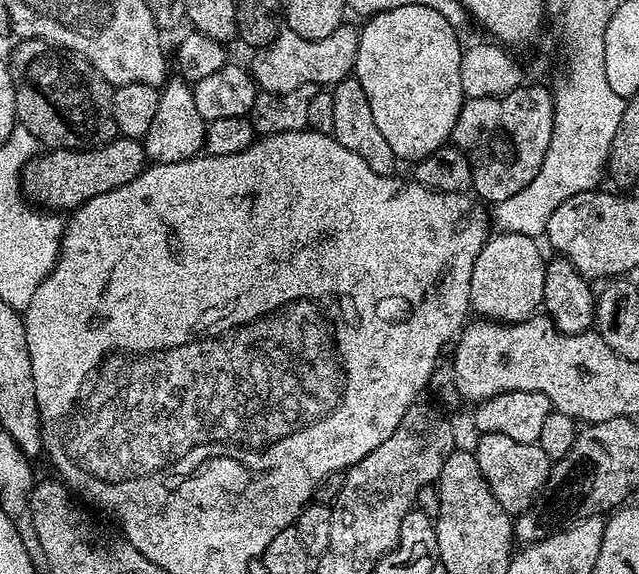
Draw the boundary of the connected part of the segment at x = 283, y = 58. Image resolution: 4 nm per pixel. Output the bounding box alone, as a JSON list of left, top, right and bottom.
[251,24,359,94]

